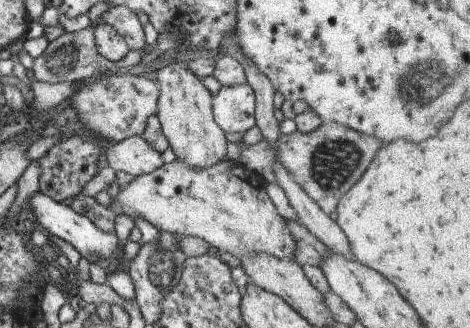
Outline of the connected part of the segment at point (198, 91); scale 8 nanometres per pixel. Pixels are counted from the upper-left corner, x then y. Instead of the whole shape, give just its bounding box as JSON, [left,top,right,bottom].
[155,62,227,170]

